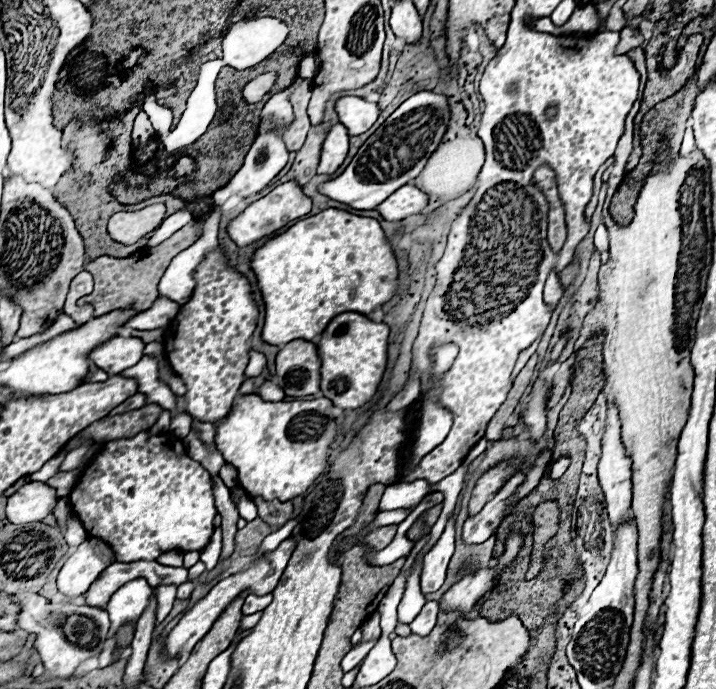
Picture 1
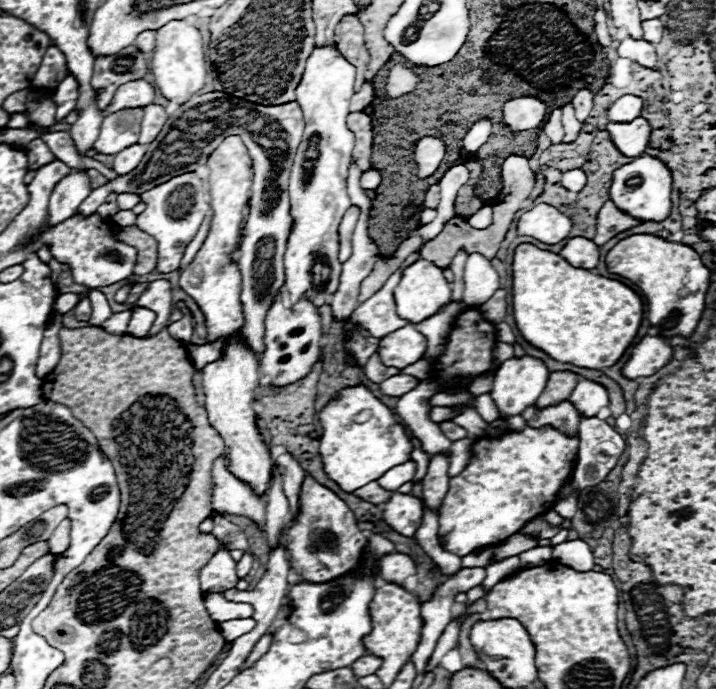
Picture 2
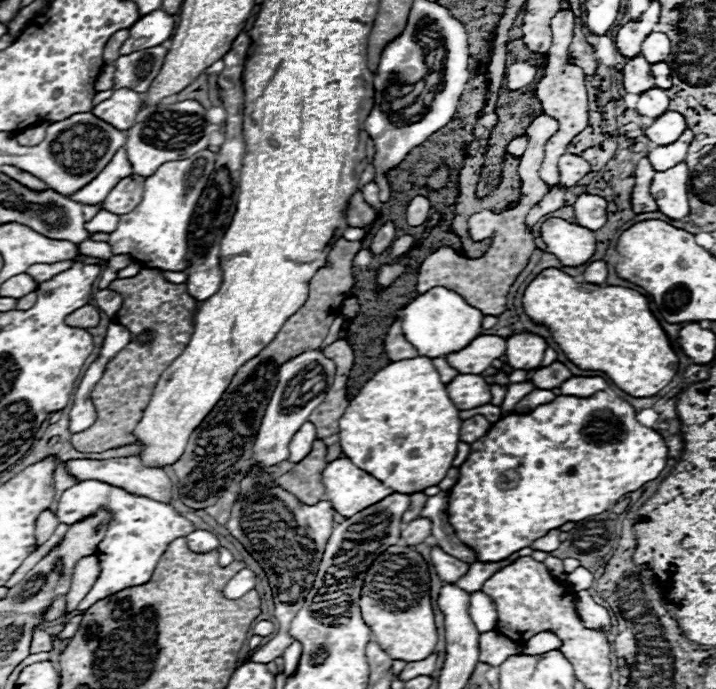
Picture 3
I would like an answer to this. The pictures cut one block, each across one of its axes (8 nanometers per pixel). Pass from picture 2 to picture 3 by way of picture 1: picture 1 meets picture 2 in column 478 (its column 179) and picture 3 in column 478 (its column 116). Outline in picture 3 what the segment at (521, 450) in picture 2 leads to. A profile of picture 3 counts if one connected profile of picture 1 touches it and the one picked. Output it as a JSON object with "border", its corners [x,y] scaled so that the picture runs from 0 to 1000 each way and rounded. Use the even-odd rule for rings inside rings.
{"border":[[[832,569],[821,578],[777,575],[771,583],[746,592],[740,601],[709,601],[709,604],[704,604],[701,610],[687,615],[687,621],[682,624],[679,633],[673,633],[662,644],[656,644],[656,659],[648,668],[648,673],[642,676],[642,694],[626,714],[626,752],[628,752],[628,761],[634,763],[634,772],[640,775],[640,781],[651,792],[659,792],[662,801],[668,801],[668,816],[696,816],[696,813],[704,813],[712,804],[723,801],[726,795],[743,792],[746,784],[757,781],[763,772],[768,772],[774,766],[782,766],[791,758],[810,758],[821,749],[852,740],[869,720],[874,720],[874,717],[891,711],[894,705],[899,705],[902,700],[919,694],[919,688],[930,676],[930,665],[933,665],[933,650],[930,650],[925,633],[919,627],[913,627],[911,621],[891,615],[888,595],[874,581],[869,581],[866,575],[858,575],[849,569]]]}

